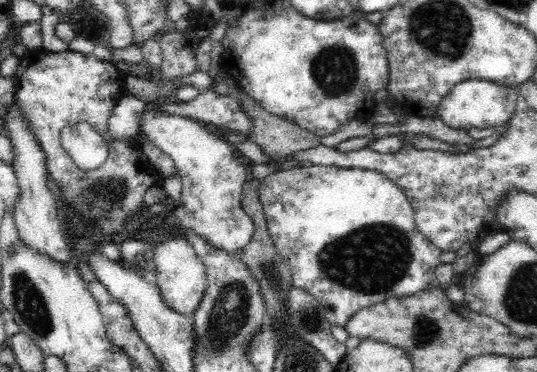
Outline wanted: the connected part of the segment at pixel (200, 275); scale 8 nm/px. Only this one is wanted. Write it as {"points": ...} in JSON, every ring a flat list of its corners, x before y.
{"points":[[179,235,158,243,152,250,152,262,155,266,155,284,161,292,163,302,177,313,183,315,195,313,205,295,208,277,205,264,189,242]]}

